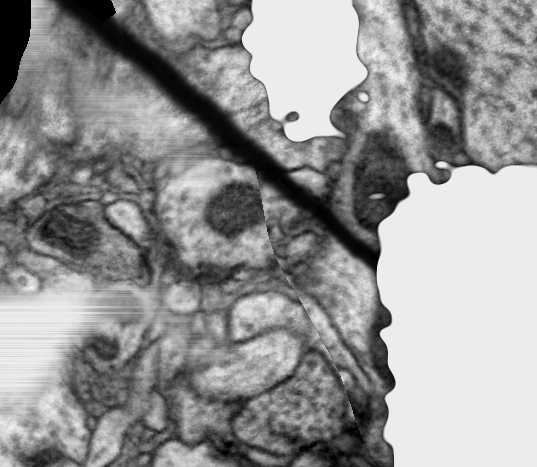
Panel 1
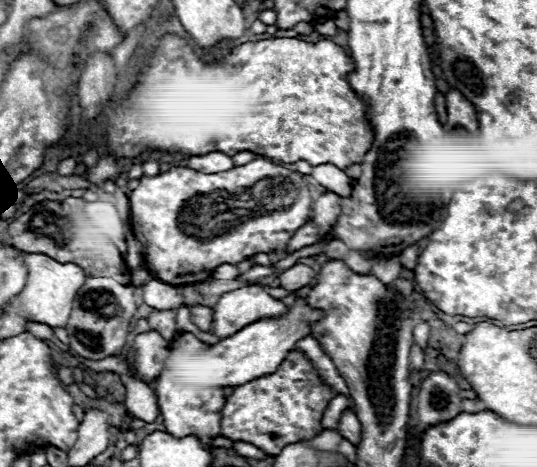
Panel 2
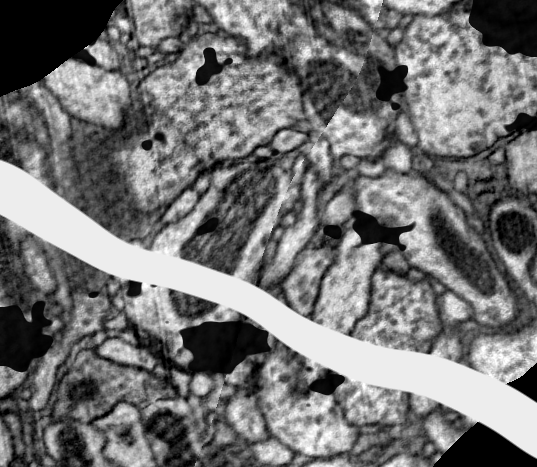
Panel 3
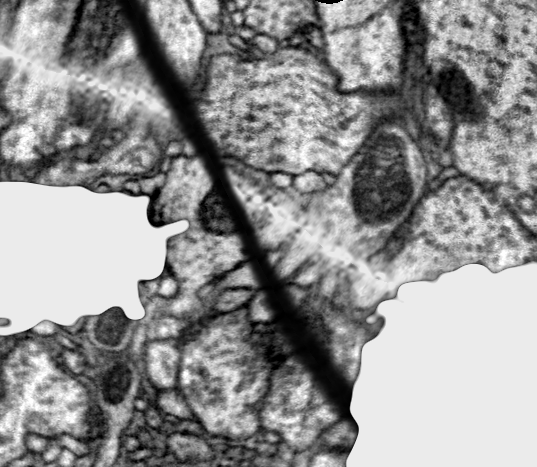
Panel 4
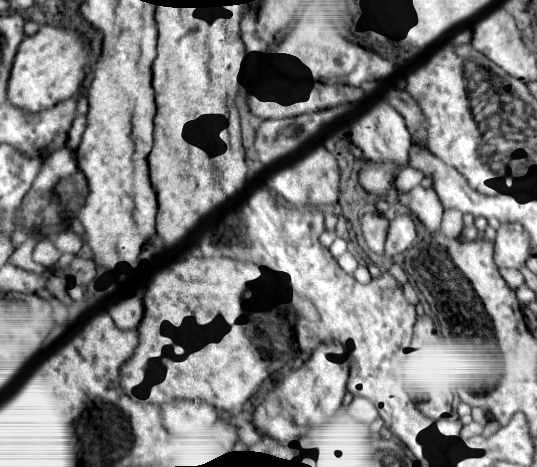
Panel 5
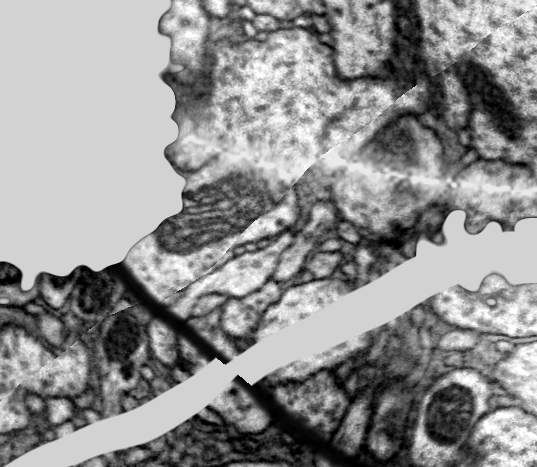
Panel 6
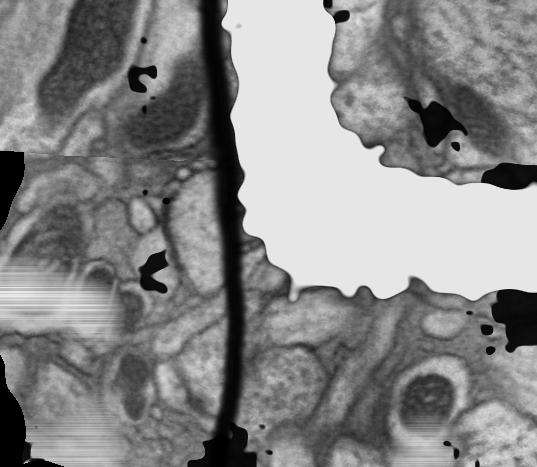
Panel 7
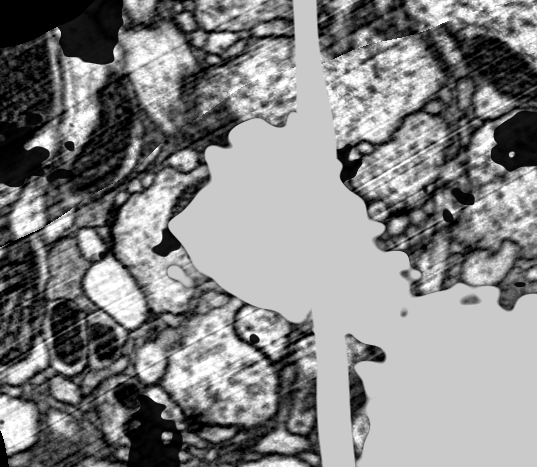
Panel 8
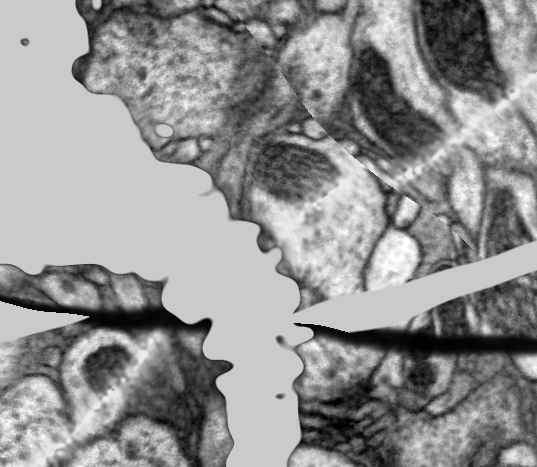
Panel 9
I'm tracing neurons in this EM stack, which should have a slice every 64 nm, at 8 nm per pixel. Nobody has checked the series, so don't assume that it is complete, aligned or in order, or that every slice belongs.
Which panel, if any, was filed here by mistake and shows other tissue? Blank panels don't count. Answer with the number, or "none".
5

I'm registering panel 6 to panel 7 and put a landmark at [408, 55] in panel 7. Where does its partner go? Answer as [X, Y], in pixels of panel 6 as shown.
[414, 56]

